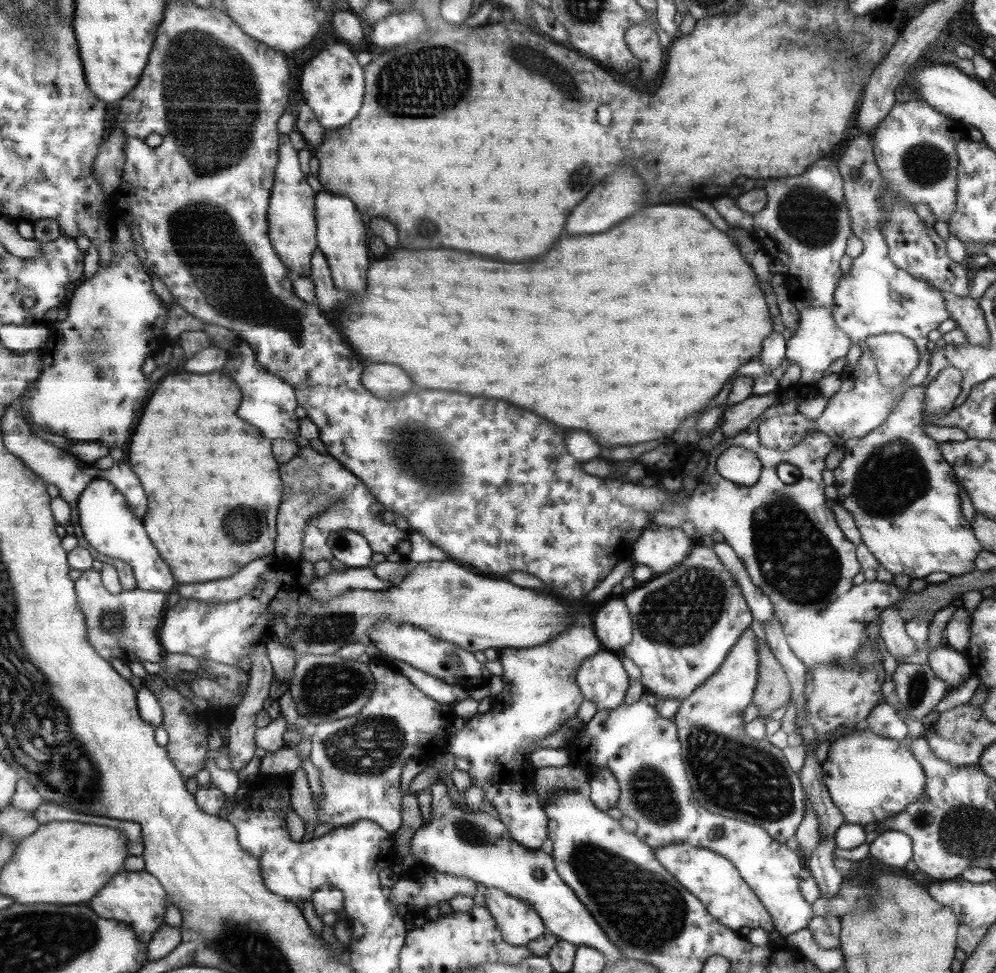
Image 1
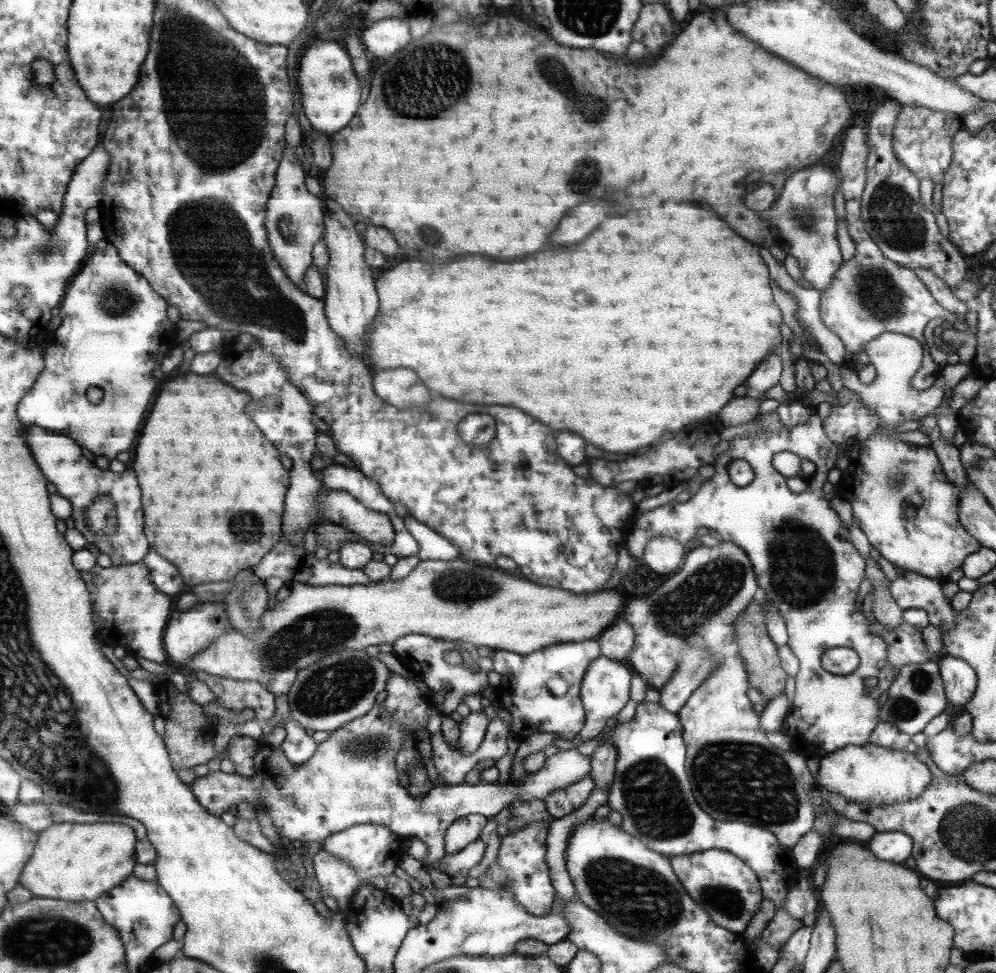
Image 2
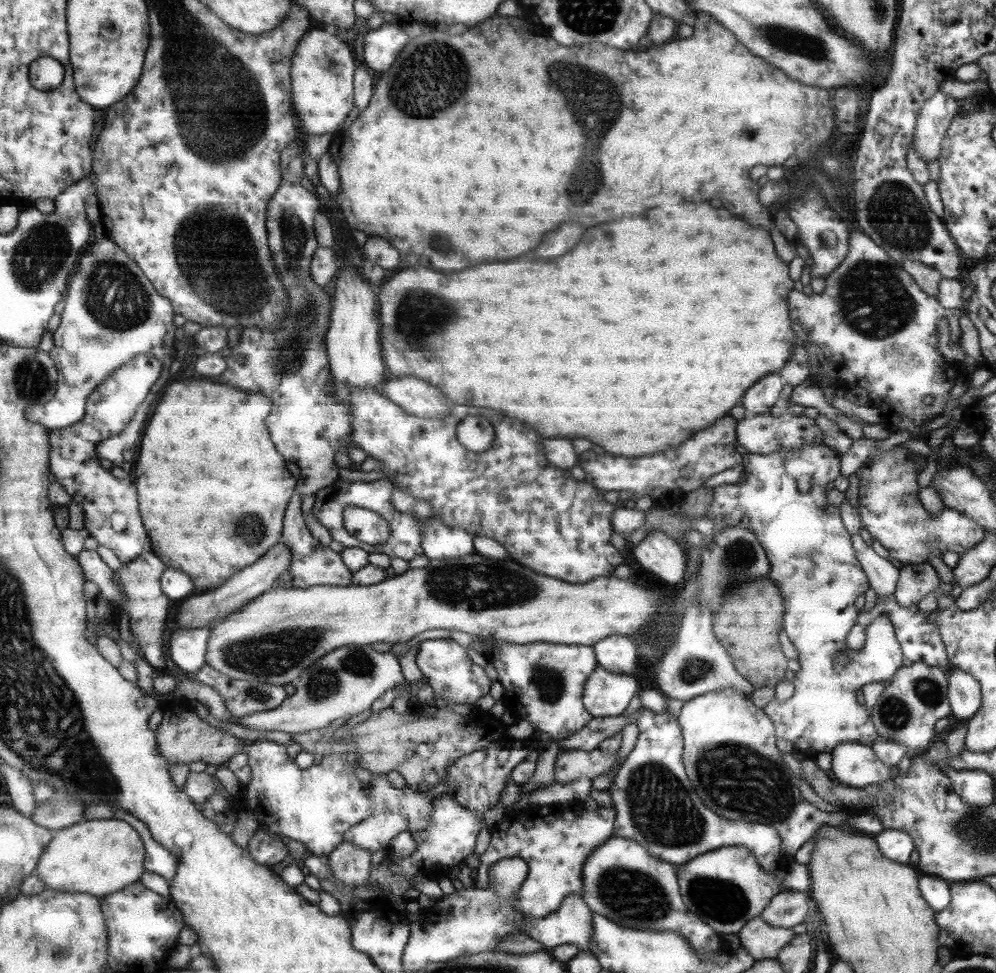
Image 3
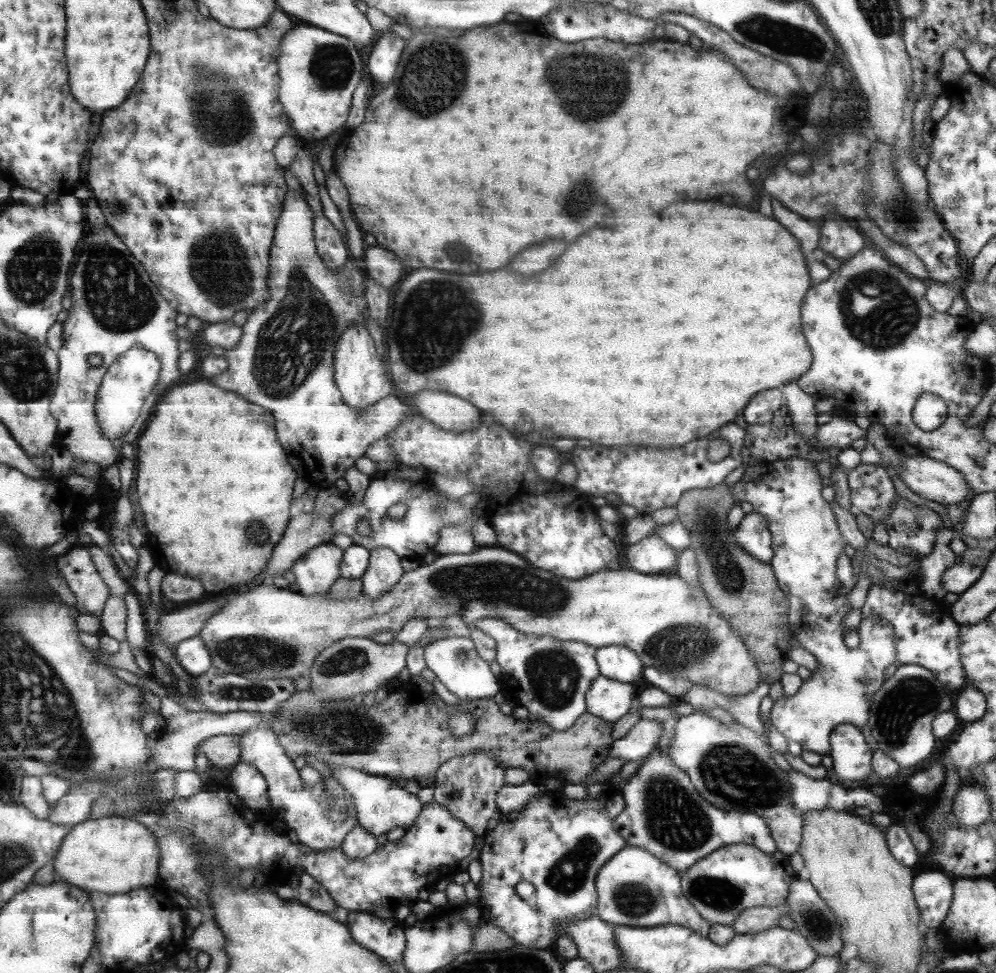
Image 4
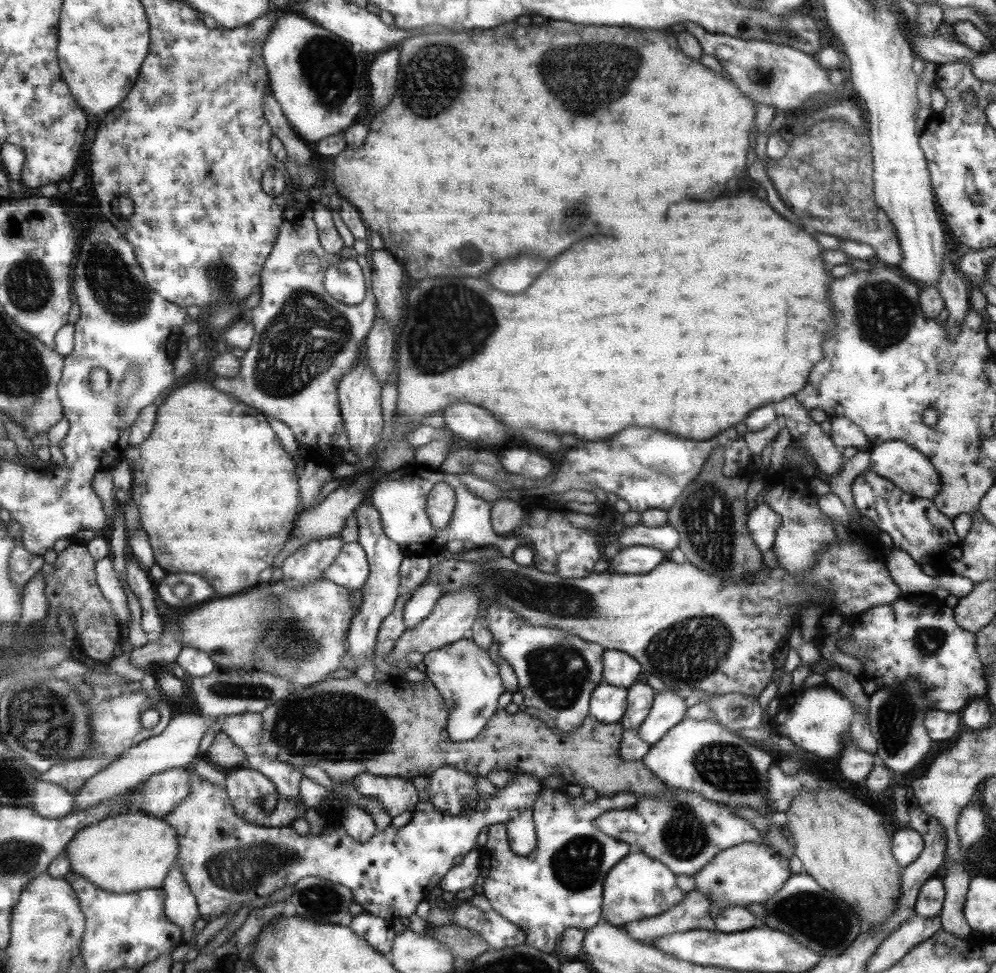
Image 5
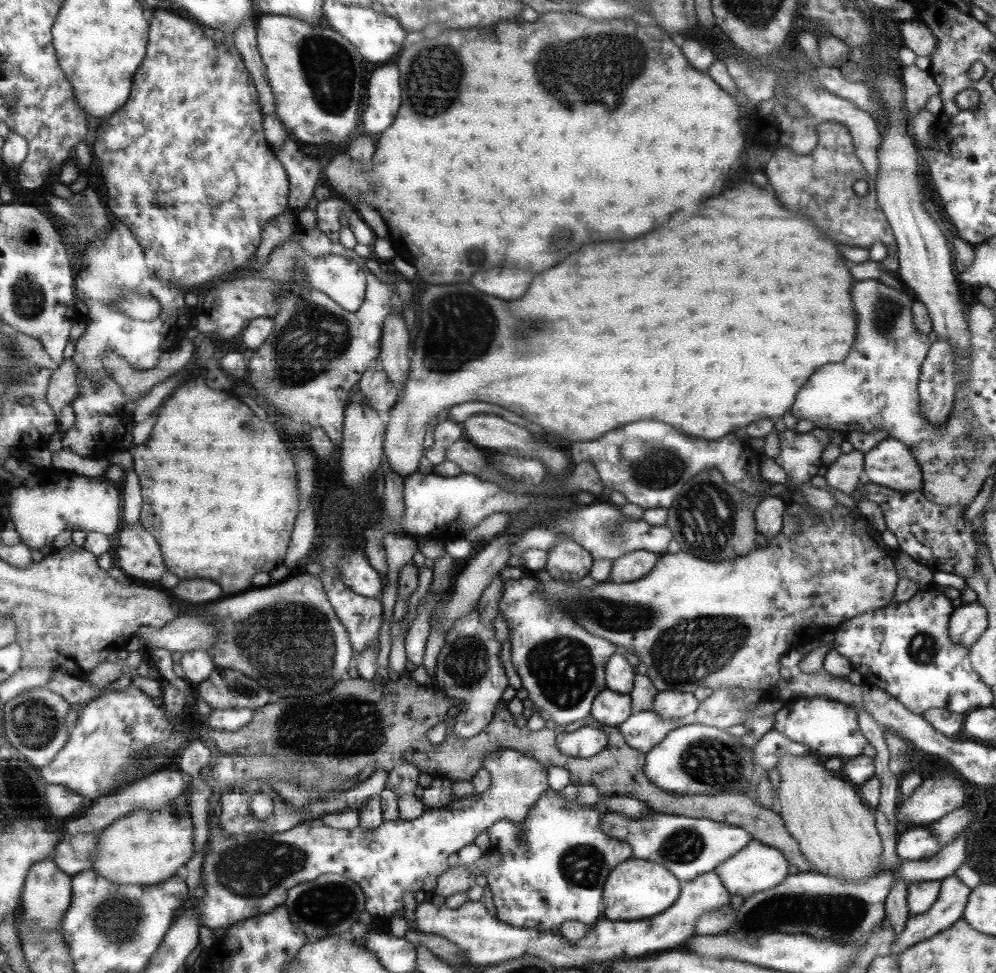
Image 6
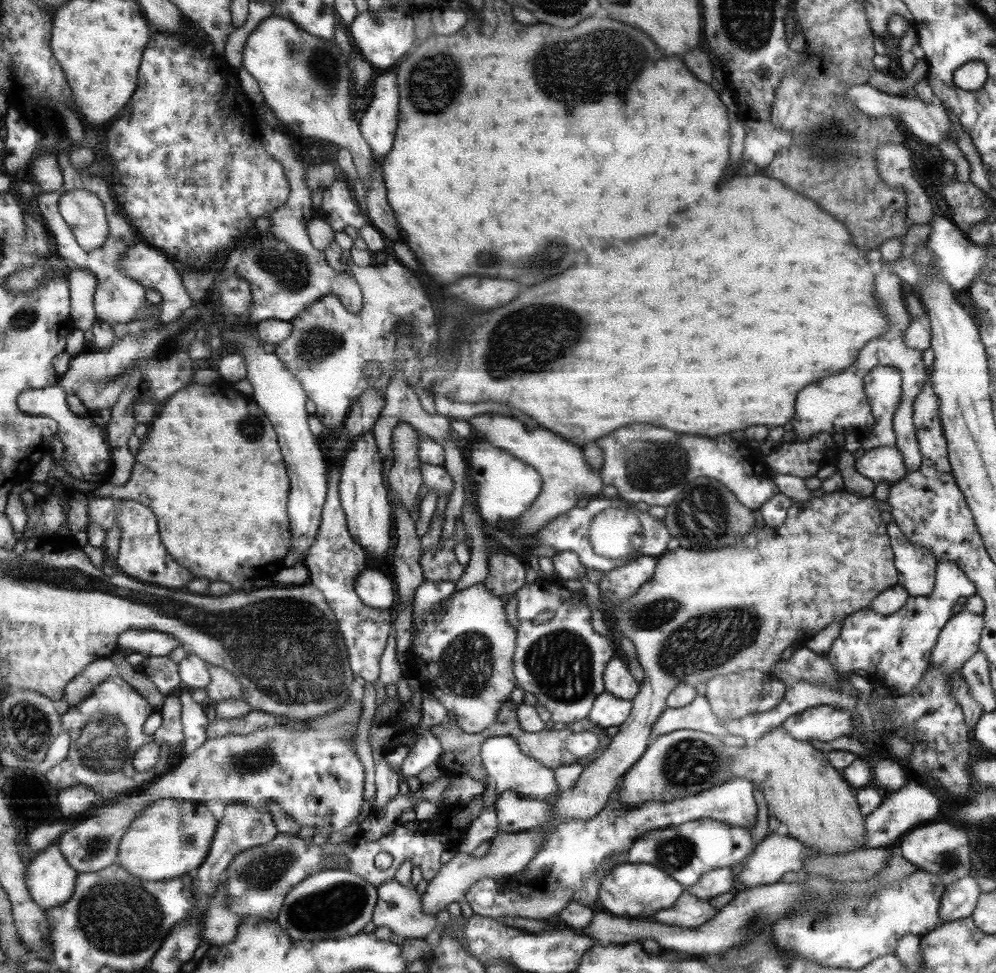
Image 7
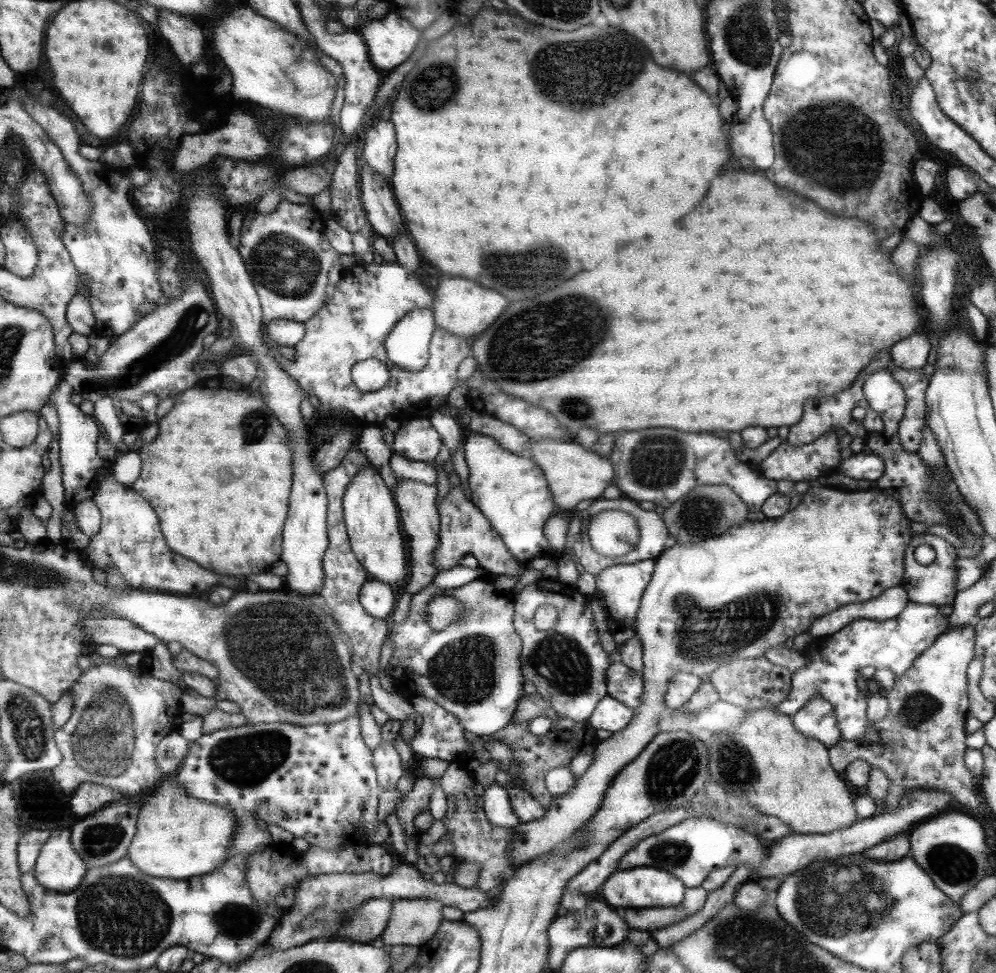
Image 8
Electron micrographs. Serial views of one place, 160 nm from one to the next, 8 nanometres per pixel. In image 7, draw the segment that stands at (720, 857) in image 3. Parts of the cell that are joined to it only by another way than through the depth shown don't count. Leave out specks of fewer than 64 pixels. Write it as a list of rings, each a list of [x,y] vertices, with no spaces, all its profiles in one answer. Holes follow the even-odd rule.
[[[783,831],[769,833],[742,862],[741,870],[734,876],[736,888],[777,883],[785,872],[800,874],[802,862],[813,855],[817,855],[817,852],[803,847]]]

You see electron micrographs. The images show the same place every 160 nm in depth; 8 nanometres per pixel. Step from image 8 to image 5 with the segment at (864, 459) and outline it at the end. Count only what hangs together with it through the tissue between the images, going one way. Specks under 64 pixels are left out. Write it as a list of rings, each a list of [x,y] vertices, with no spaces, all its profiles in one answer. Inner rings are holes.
[[[888,440],[878,445],[871,445],[868,453],[870,456],[869,469],[884,478],[888,489],[897,488],[910,496],[933,500],[935,494],[942,488],[940,476],[936,474],[931,460],[918,449],[903,441]]]

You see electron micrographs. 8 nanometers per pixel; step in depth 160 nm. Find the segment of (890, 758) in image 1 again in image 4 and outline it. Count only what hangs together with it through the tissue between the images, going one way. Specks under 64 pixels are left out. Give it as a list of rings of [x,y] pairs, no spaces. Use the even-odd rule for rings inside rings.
[[[839,725],[830,732],[830,757],[833,765],[830,769],[830,775],[840,780],[861,781],[865,780],[870,774],[871,760],[873,760],[873,751],[866,744],[863,734],[852,725]]]

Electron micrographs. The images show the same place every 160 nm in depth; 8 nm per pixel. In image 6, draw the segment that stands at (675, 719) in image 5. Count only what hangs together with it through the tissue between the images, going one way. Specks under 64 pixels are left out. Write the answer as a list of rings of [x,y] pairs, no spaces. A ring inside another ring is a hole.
[[[659,691],[653,698],[651,711],[661,719],[685,719],[693,717],[698,701],[691,692]]]

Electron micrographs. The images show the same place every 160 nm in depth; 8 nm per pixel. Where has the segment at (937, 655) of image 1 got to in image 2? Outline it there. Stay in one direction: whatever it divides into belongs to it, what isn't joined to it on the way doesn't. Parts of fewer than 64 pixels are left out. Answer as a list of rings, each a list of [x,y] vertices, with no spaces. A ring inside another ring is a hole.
[[[940,655],[937,663],[946,700],[951,705],[963,705],[961,706],[963,710],[967,701],[971,700],[971,696],[973,696],[973,691],[976,687],[975,671],[964,660],[952,656]]]

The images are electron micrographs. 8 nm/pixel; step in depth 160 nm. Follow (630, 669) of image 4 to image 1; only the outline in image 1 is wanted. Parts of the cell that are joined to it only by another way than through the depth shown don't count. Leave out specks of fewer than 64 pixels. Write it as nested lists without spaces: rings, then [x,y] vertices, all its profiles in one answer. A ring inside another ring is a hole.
[[[611,598],[593,613],[595,636],[599,637],[606,650],[621,651],[632,635],[630,616],[624,600]]]

